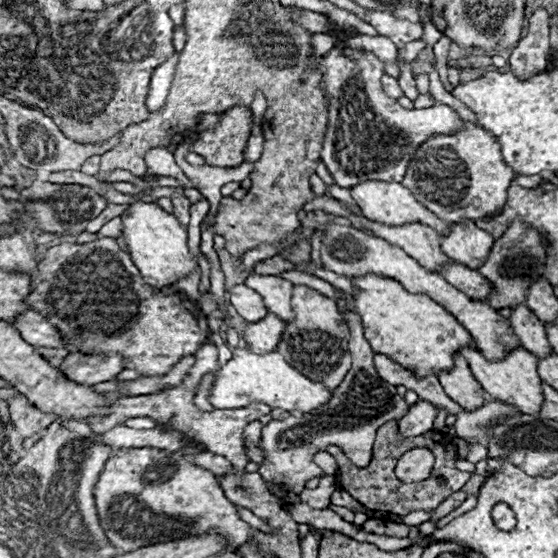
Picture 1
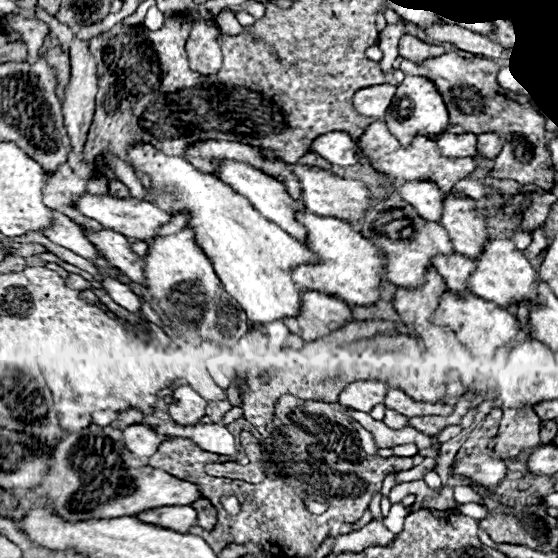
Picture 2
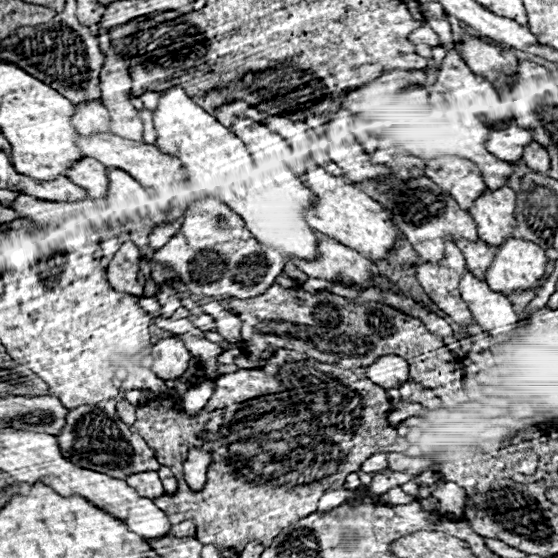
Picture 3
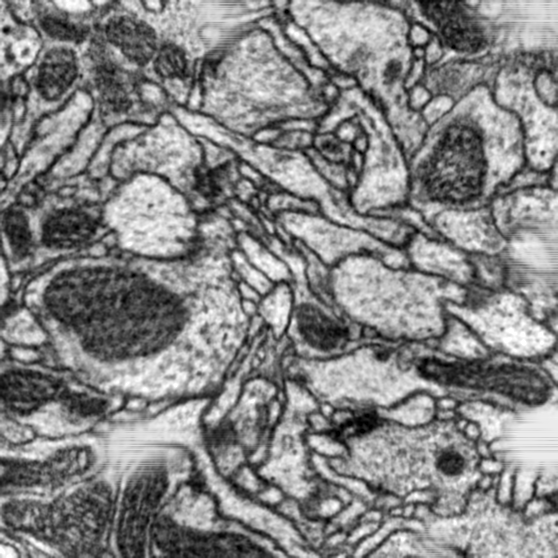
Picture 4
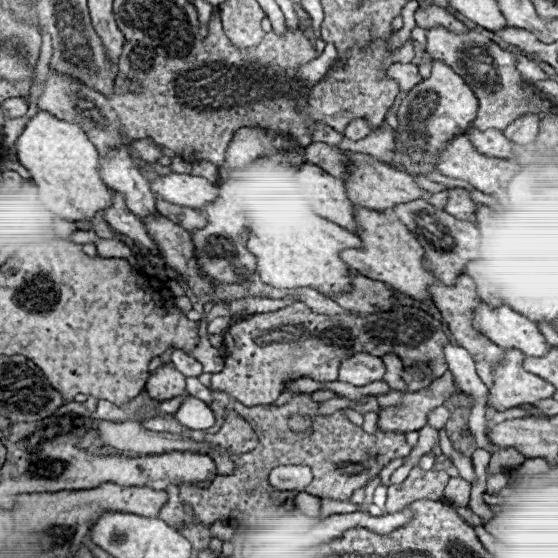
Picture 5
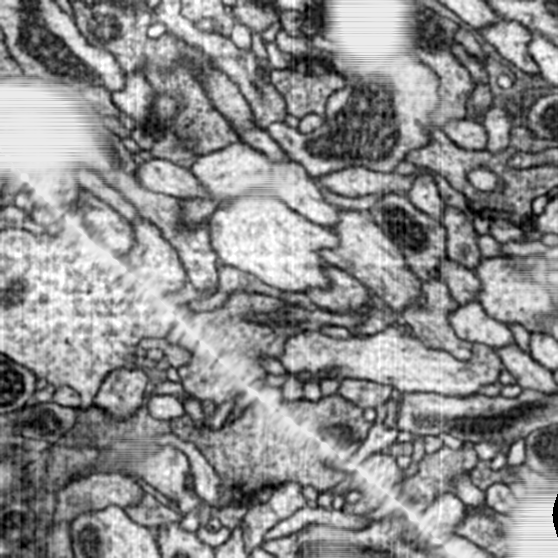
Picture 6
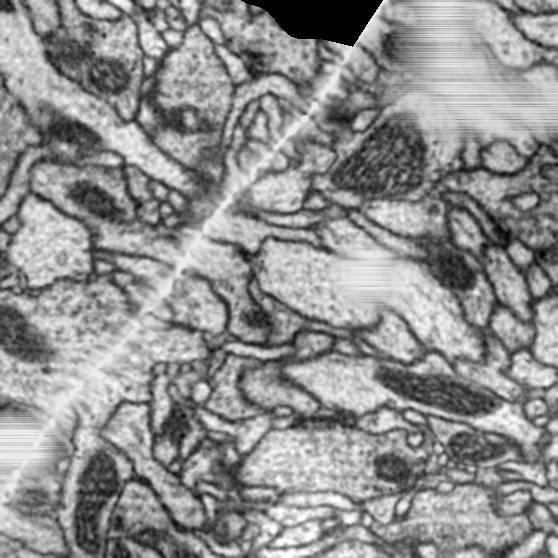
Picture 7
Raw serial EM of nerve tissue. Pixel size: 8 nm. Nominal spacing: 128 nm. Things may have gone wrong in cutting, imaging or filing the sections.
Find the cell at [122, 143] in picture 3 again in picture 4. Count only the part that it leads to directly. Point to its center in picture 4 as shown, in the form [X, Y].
[331, 243]

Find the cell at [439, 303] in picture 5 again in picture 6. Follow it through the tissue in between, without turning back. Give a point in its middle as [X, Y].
[429, 323]

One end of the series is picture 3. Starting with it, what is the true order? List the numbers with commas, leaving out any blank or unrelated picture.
3, 2, 5, 6, 7, 4, 1

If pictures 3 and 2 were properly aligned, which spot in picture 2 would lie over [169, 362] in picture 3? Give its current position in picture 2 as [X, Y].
[186, 399]

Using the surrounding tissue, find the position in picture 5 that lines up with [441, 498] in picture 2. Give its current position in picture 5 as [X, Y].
[431, 484]

